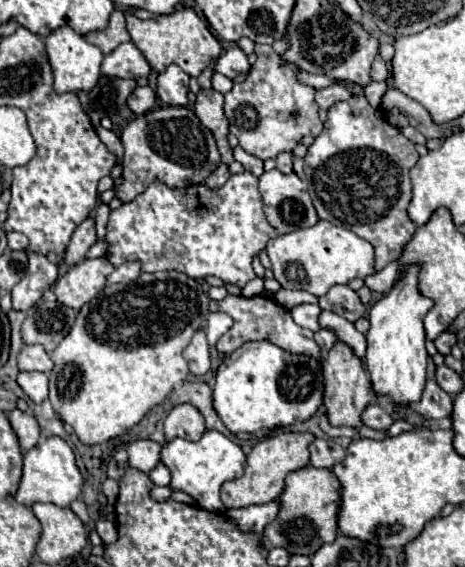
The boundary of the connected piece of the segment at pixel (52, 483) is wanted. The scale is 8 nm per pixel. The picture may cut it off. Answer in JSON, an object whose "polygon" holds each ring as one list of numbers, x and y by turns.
{"polygon":[[58,436,40,438,40,442,30,452,24,452,24,474,22,474,22,480,20,480,20,488,16,492,16,502,18,504,24,504,24,506,30,508,36,502,50,502,50,504,68,508,80,496,80,492,82,492,82,476,78,472,72,448,62,438,58,438]]}

